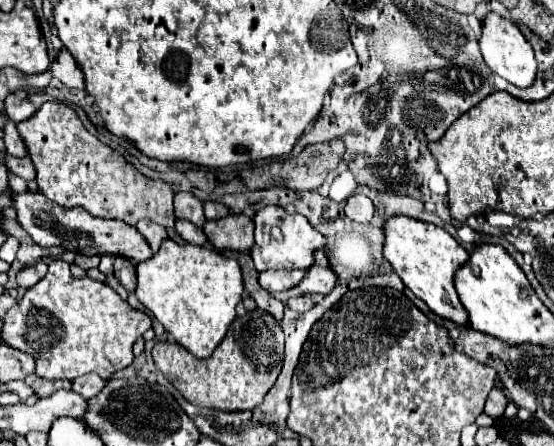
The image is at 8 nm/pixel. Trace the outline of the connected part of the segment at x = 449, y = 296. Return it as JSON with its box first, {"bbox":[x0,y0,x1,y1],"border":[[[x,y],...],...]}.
{"bbox":[385,215,469,327],"border":[[[399,215],[391,217],[385,223],[385,259],[391,263],[395,273],[403,279],[403,283],[425,301],[425,305],[439,317],[449,319],[461,327],[469,327],[467,309],[461,305],[459,295],[455,291],[455,271],[467,263],[469,253],[441,227],[433,223],[415,221],[411,217]]]}

